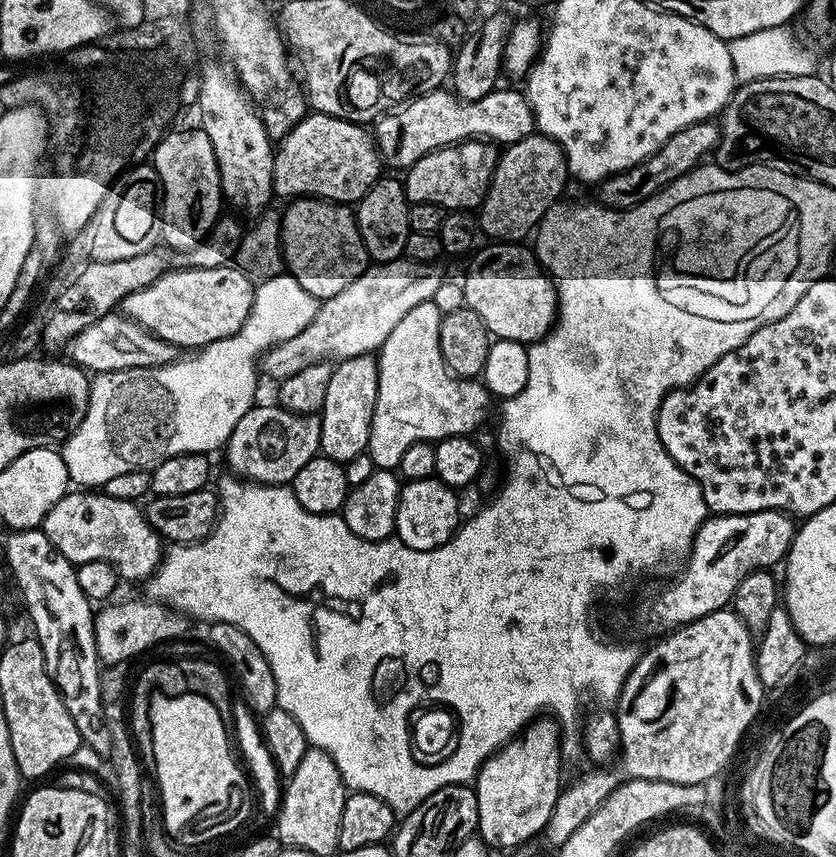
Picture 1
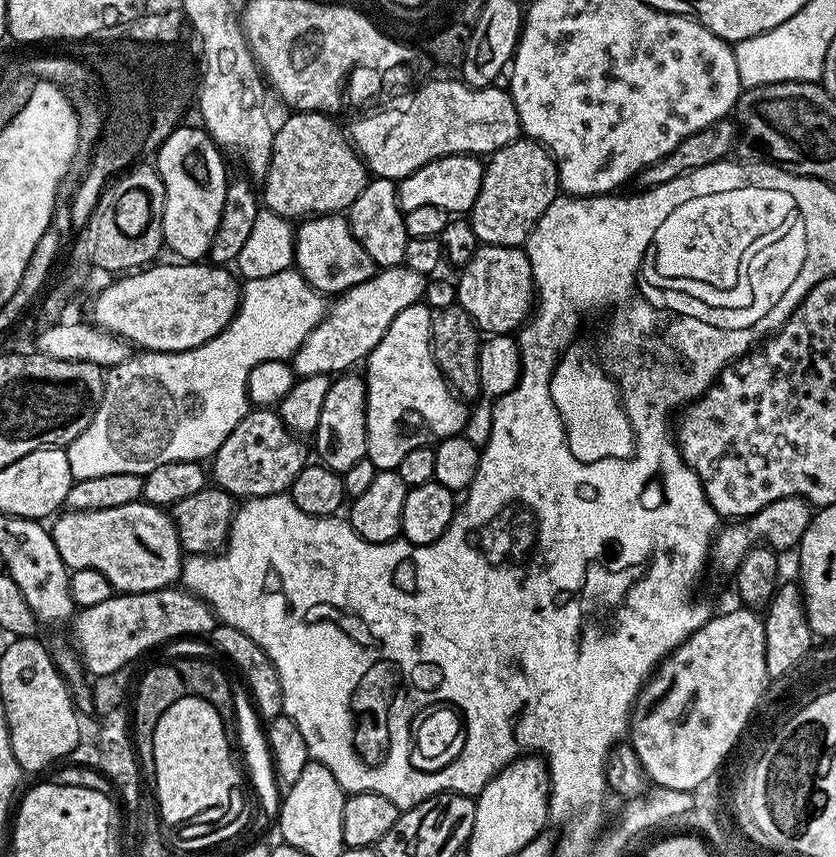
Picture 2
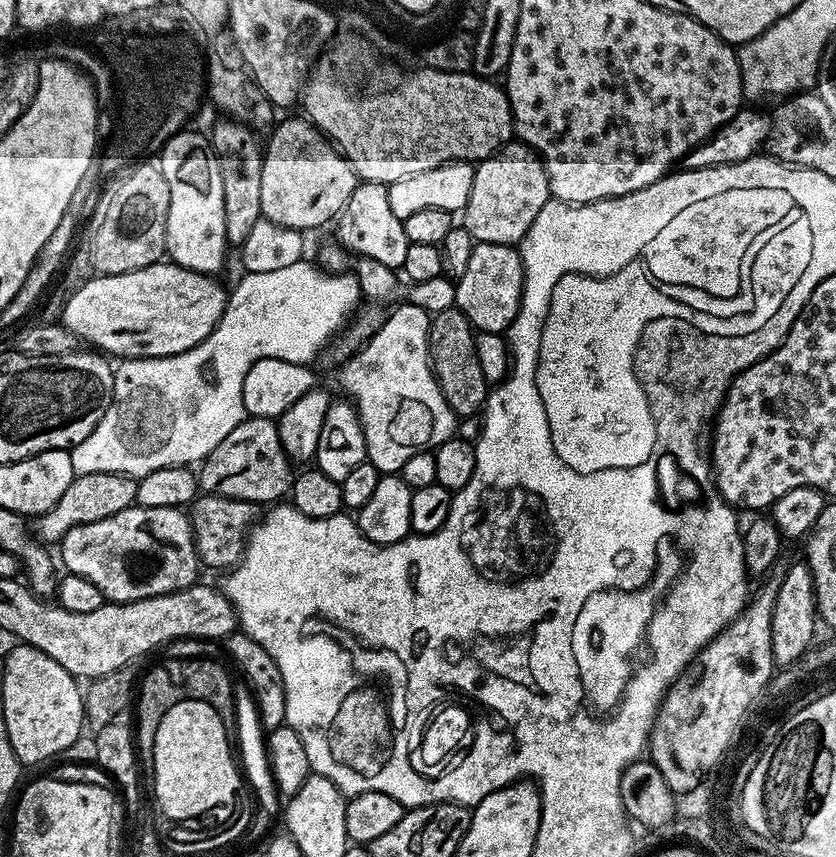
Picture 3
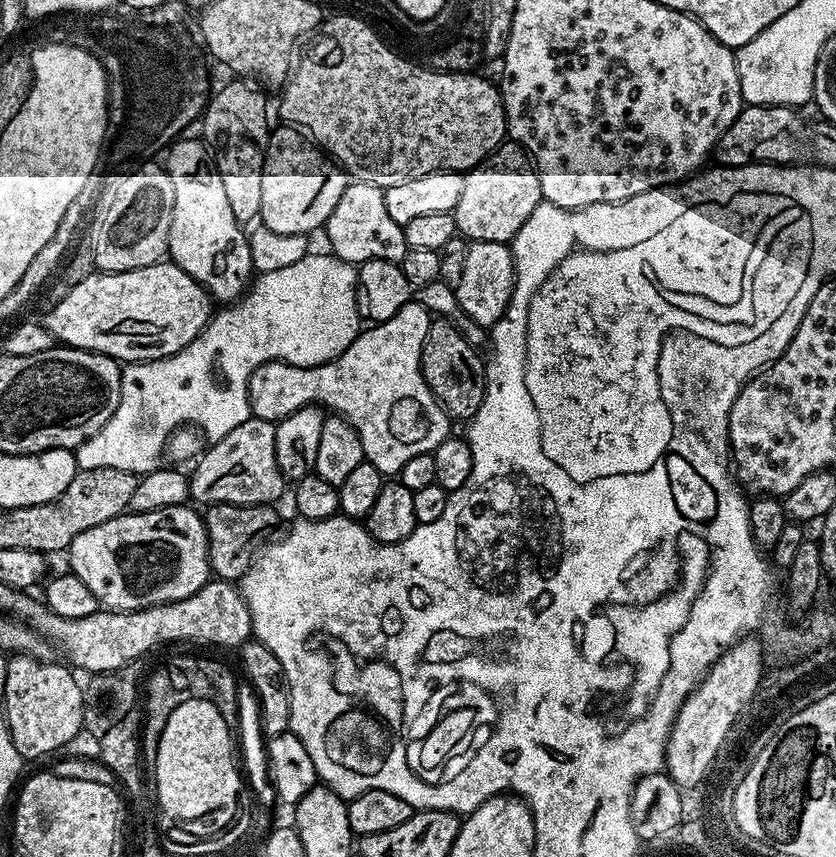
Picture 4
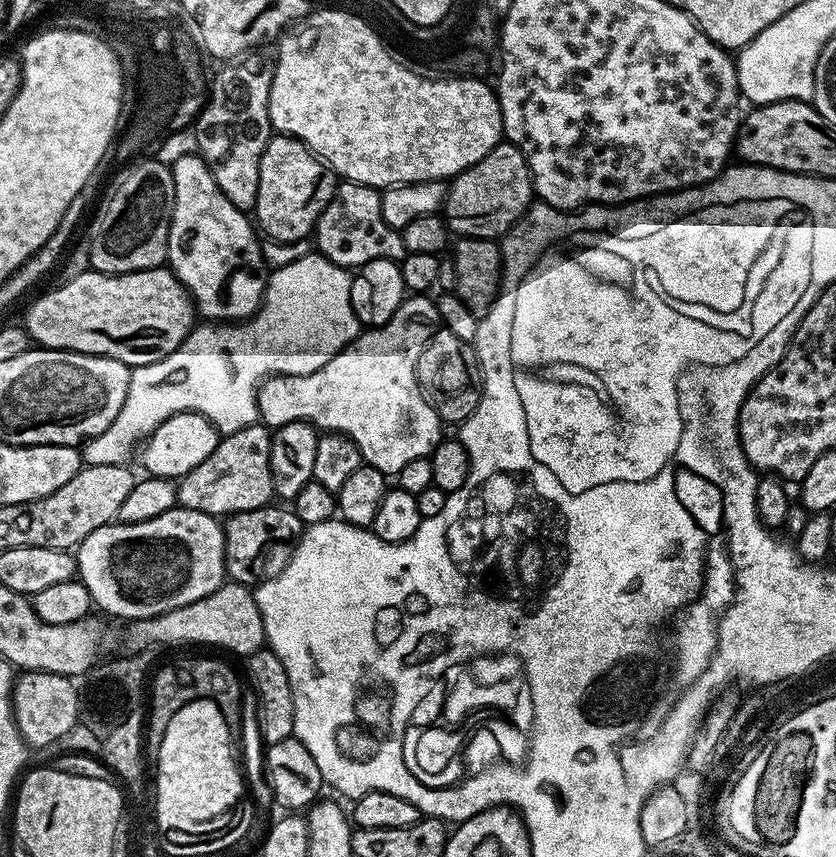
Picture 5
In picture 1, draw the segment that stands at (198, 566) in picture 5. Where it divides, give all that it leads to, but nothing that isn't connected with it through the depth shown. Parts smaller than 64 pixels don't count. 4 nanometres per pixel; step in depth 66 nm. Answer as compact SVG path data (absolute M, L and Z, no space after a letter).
M103 490L65 492L46 514L42 531L70 563L78 565L101 560L113 564L121 581L145 581L155 572L164 553L162 538L149 525L141 505L131 500L110 498Z

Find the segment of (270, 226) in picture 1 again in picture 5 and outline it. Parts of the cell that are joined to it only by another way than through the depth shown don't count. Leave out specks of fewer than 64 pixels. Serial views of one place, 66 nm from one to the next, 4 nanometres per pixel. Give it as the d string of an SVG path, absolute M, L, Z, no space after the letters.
M265 241L261 245L267 267L280 268L267 277L264 300L255 316L243 322L204 322L166 358L130 371L130 390L118 418L82 448L85 465L123 464L166 418L183 412L202 414L221 437L234 434L260 420L256 393L273 376L310 374L362 331L352 309L352 280L345 269L319 254L305 256L309 243Z

